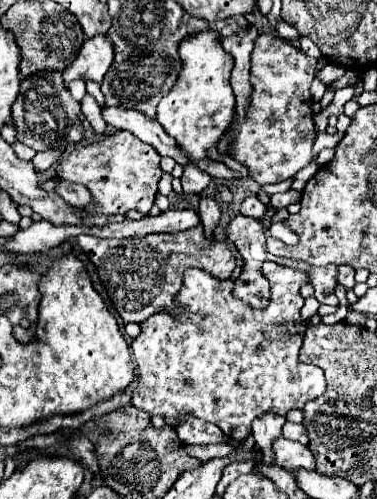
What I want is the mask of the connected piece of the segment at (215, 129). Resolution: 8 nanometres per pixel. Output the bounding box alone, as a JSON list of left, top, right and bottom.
[158,31,236,195]

